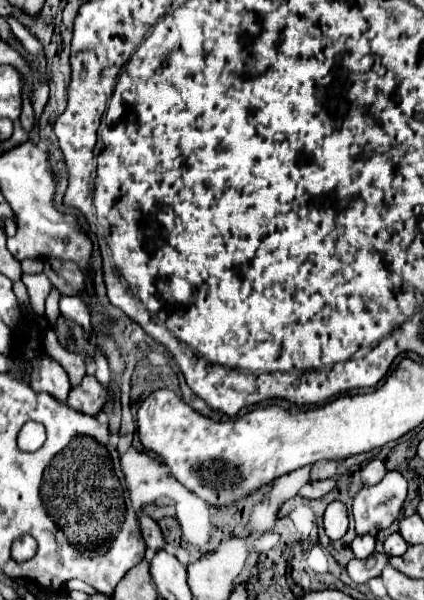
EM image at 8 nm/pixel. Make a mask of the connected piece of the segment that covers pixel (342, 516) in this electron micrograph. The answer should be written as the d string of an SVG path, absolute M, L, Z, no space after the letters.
M334 501L326 507L324 513L324 531L330 537L330 541L338 541L346 535L348 531L348 513L346 505L340 501Z

